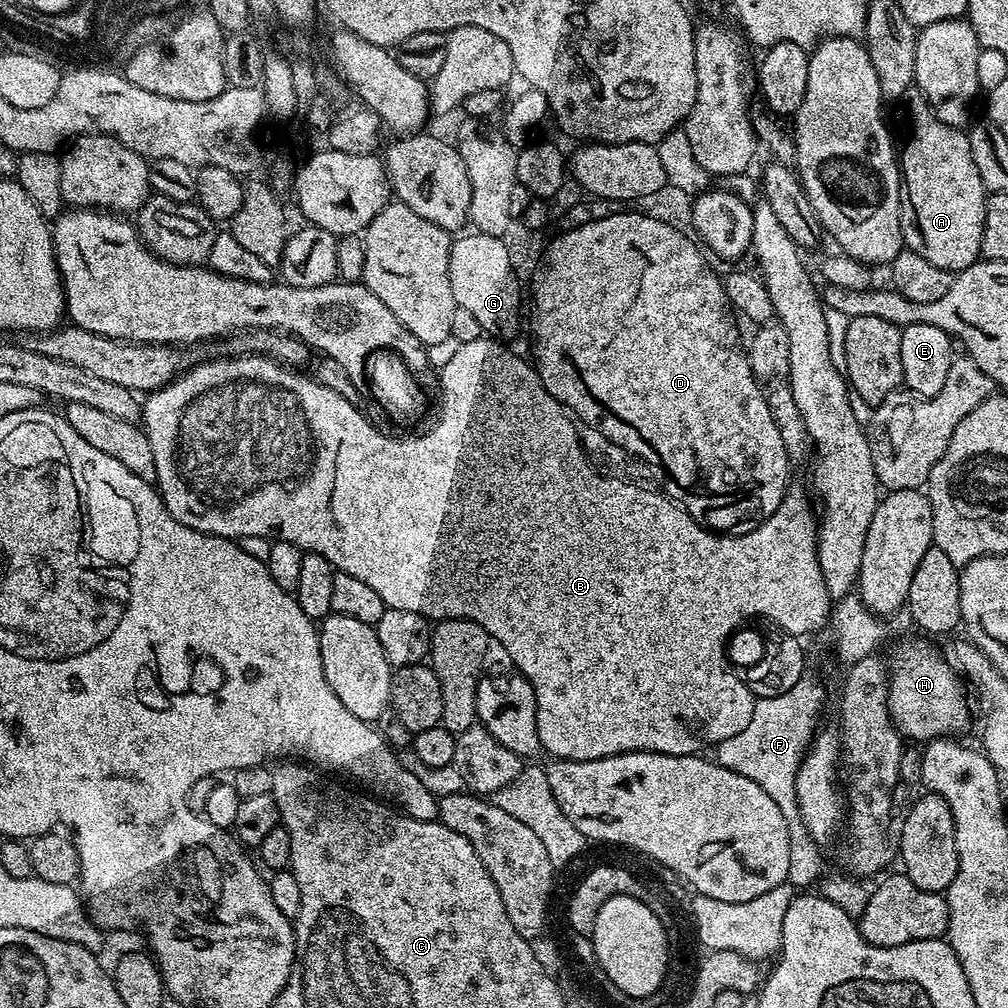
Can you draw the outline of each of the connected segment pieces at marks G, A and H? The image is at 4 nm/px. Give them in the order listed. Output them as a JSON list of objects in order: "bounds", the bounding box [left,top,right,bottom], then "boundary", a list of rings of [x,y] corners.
[{"bounds":[450,231,521,342],"boundary":[[[469,231],[469,236],[460,234],[452,241],[450,250],[450,287],[454,289],[456,306],[462,310],[470,310],[474,319],[482,325],[482,330],[489,337],[501,342],[512,342],[520,332],[520,285],[521,281],[511,266],[510,257],[501,237]]]},{"bounds":[898,90,989,274],"boundary":[[[918,90],[905,93],[902,104],[912,115],[912,133],[898,152],[902,177],[900,225],[904,243],[907,251],[922,254],[926,262],[955,274],[981,259],[989,193],[970,155],[967,131],[946,126]]]},{"bounds":[888,639,968,742],"boundary":[[[920,639],[924,640],[904,640],[892,652],[892,668],[890,664],[888,678],[888,709],[892,715],[892,723],[900,729],[901,737],[909,741],[927,742],[959,737],[959,732],[968,728],[965,681],[953,665],[952,669],[944,661],[943,654],[931,644],[931,639]]]}]

